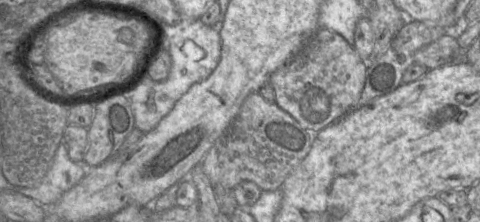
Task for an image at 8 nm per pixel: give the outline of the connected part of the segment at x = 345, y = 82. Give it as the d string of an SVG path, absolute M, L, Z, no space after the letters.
M319 27L295 56L271 74L275 102L303 128L317 133L357 107L367 64L340 34Z

